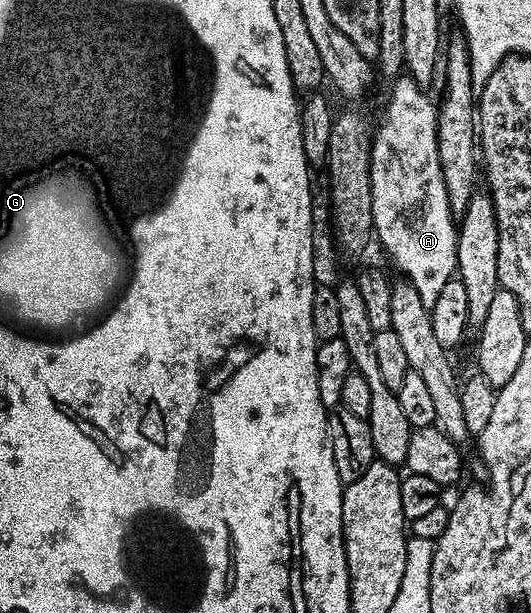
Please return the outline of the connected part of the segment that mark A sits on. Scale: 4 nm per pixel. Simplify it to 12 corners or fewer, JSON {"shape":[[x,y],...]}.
{"shape":[[395,88],[371,137],[374,235],[434,309],[457,216],[436,101]]}

